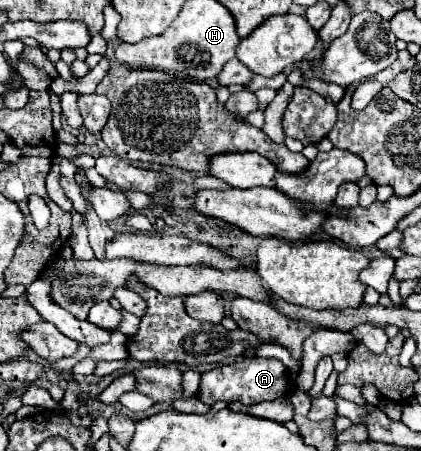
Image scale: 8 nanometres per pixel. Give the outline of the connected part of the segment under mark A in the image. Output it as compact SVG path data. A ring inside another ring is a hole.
M252 358L246 362L236 362L236 364L228 364L228 366L220 366L214 368L210 372L202 374L200 380L200 390L198 390L198 398L204 404L216 404L218 400L222 402L242 402L246 406L250 404L258 404L262 400L276 400L280 396L284 396L288 392L290 384L286 380L286 366L276 360L276 358Z

